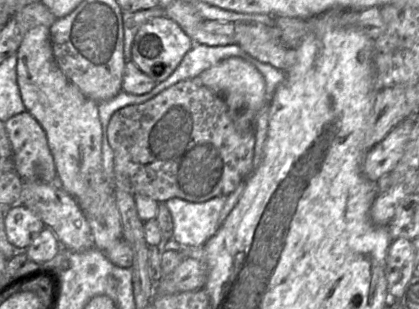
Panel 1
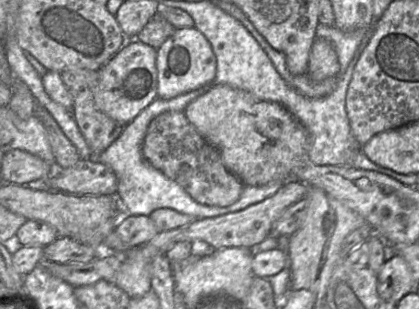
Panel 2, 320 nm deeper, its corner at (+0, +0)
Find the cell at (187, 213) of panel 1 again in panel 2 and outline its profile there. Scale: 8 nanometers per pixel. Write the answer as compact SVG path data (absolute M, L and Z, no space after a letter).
M208 85L189 91L171 99L157 97L145 107L132 121L127 123L119 137L102 153L95 158L104 163L115 173L118 180L117 198L121 204L121 217L125 214L146 215L159 208L169 208L177 212L187 214L195 219L216 217L224 214L235 213L252 204L258 203L276 193L288 182L300 182L296 180L274 181L261 186L244 185L239 198L226 207L208 206L193 200L190 195L175 181L165 176L161 171L154 168L144 158L142 147L149 124L158 115L177 111L184 112L185 108L197 97L206 92Z

